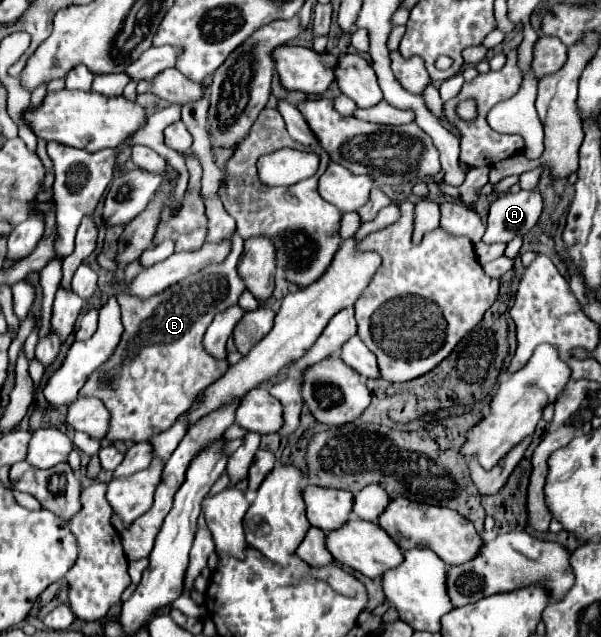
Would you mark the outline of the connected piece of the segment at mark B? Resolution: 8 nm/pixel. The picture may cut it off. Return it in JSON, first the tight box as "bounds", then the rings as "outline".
{"bounds":[78,89,246,441],"outline":[[[208,89],[198,101],[188,101],[182,107],[182,121],[190,135],[194,137],[192,151],[198,155],[204,169],[202,175],[202,195],[206,197],[206,215],[208,215],[208,243],[230,241],[230,255],[220,265],[208,265],[202,271],[186,277],[176,287],[150,297],[148,301],[136,301],[126,293],[118,295],[122,307],[122,325],[124,333],[110,355],[110,359],[100,365],[84,383],[78,395],[100,399],[106,409],[112,413],[112,425],[106,435],[108,441],[146,441],[148,437],[162,433],[174,425],[174,421],[186,413],[194,397],[224,375],[230,367],[228,361],[216,359],[206,353],[202,337],[212,323],[214,315],[224,311],[228,305],[238,303],[238,297],[244,293],[246,285],[238,273],[238,261],[244,251],[244,239],[236,233],[234,219],[224,213],[220,199],[216,195],[220,187],[220,169],[214,165],[210,137],[206,133],[206,113],[208,113]]]}

